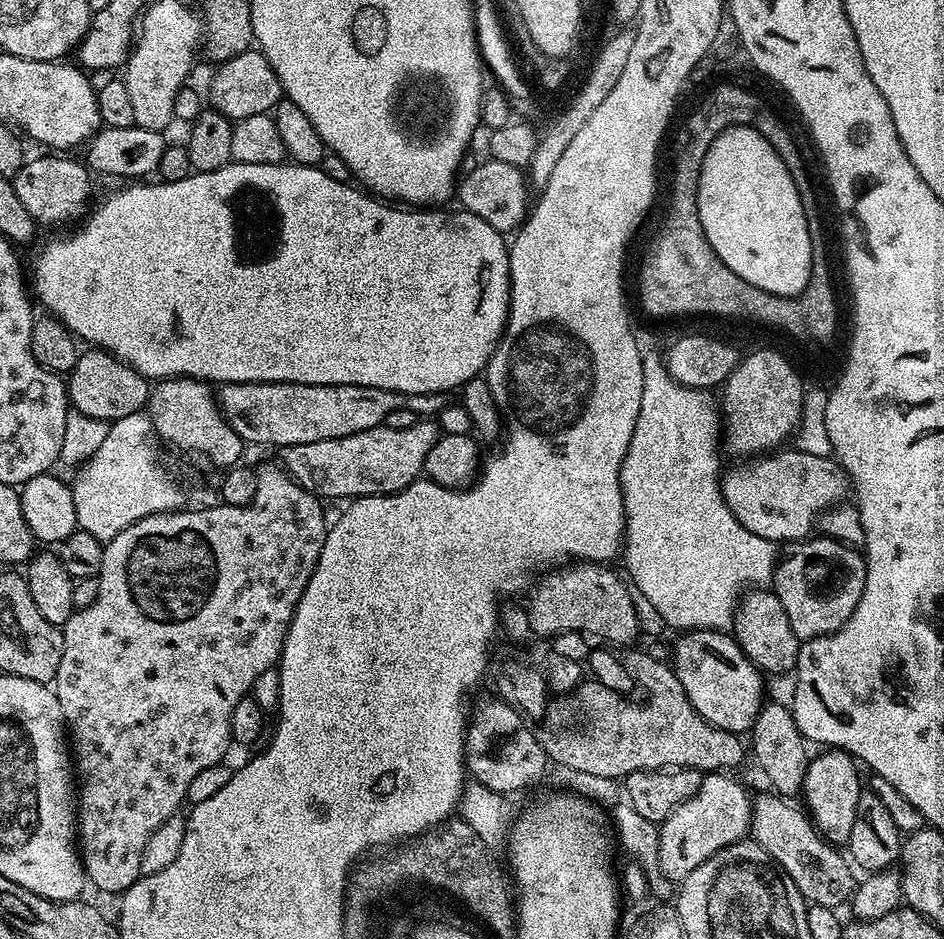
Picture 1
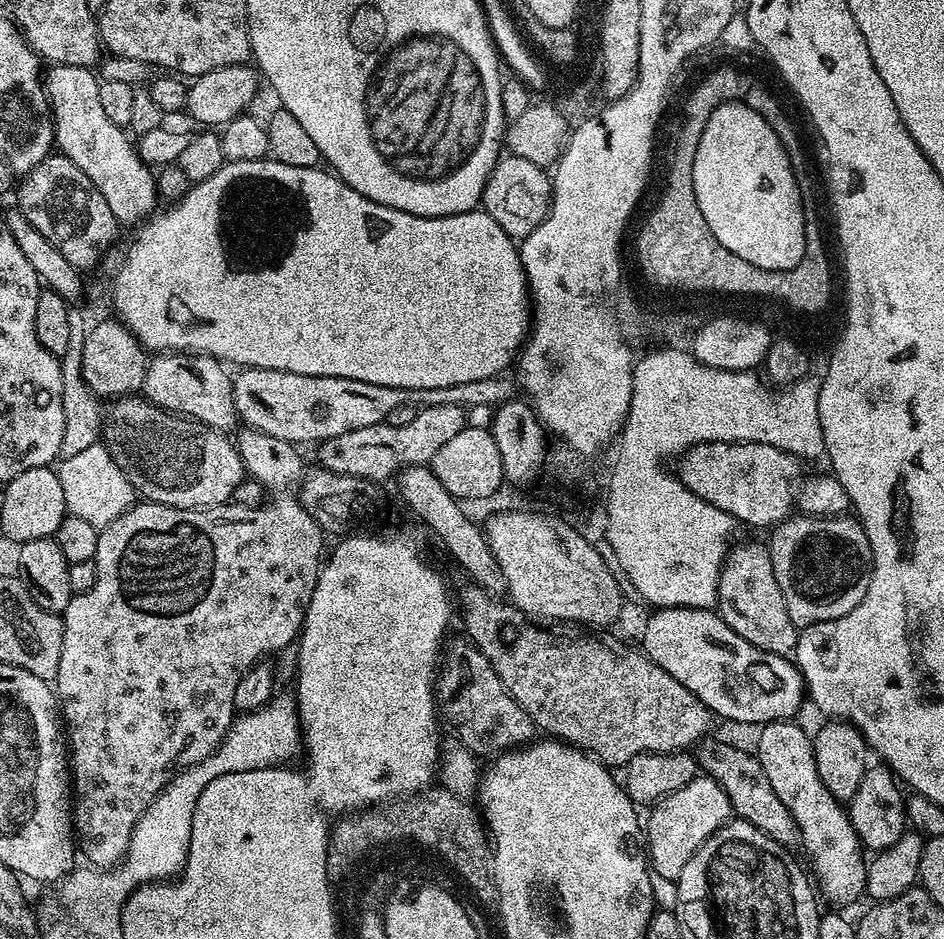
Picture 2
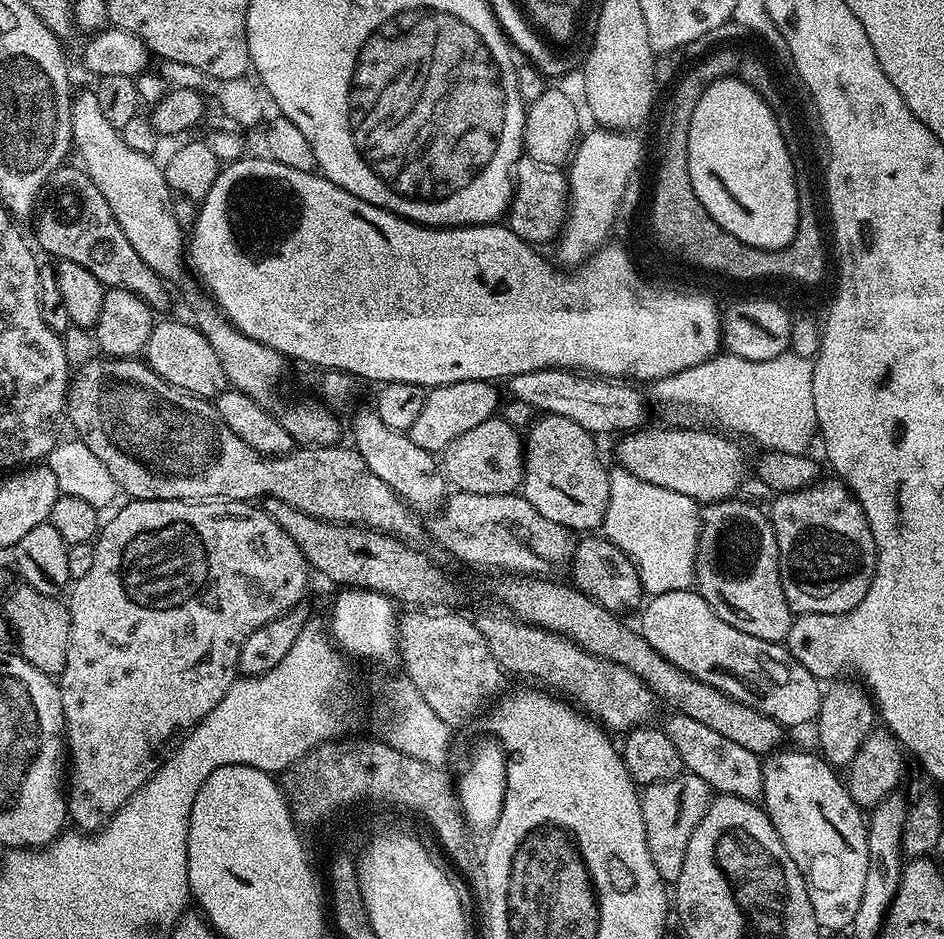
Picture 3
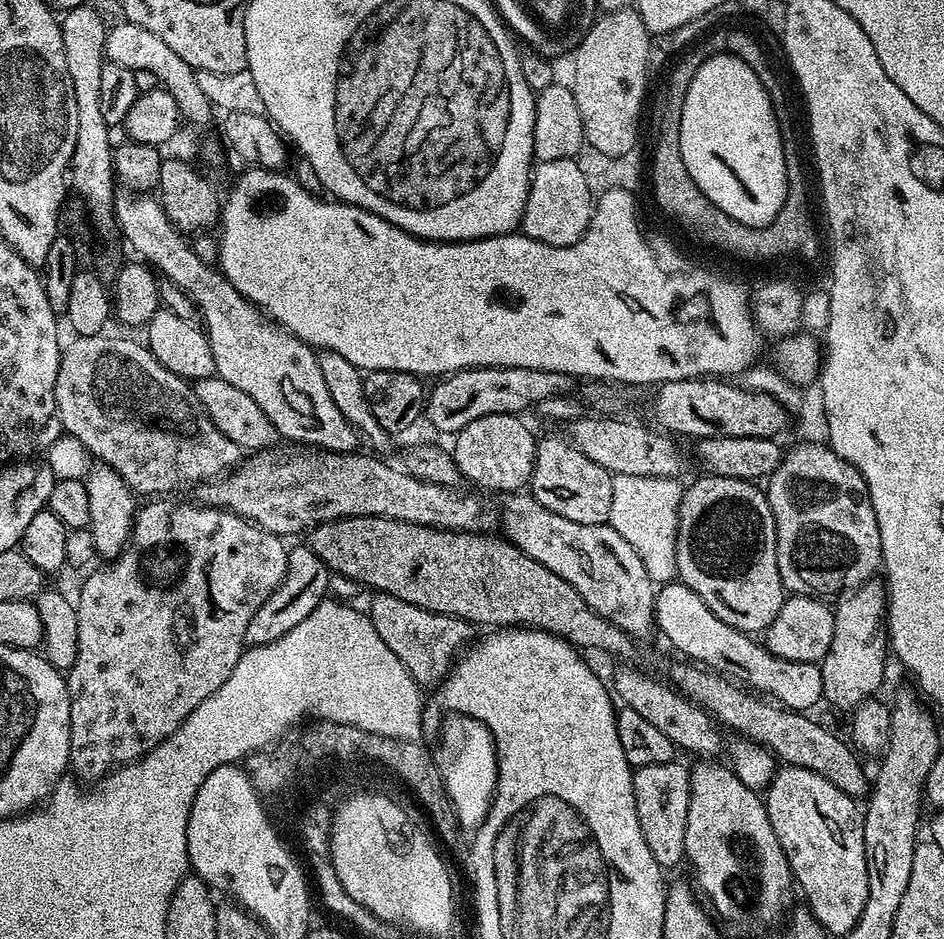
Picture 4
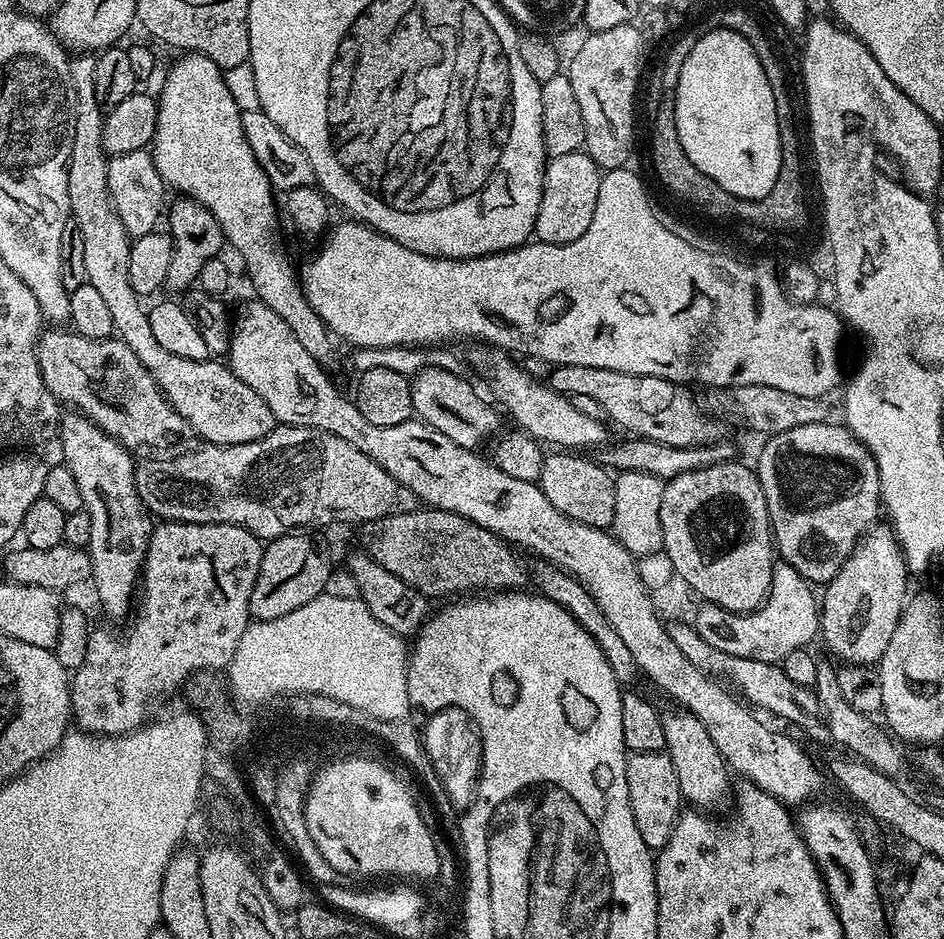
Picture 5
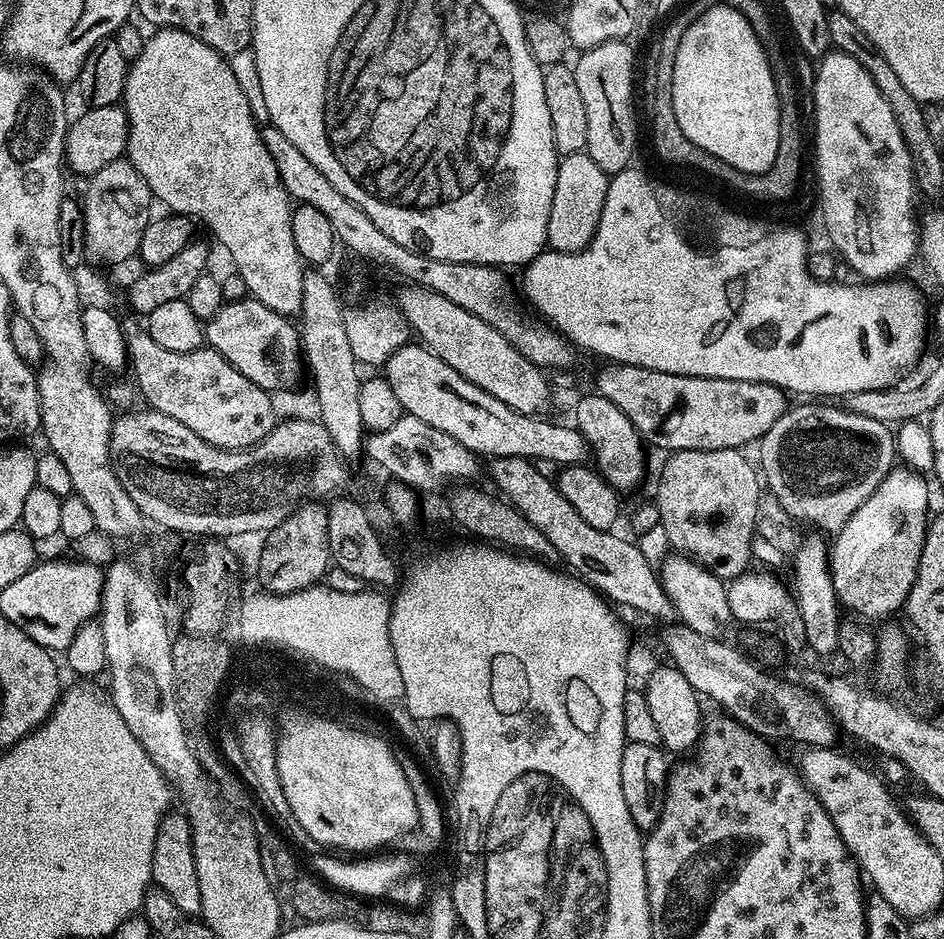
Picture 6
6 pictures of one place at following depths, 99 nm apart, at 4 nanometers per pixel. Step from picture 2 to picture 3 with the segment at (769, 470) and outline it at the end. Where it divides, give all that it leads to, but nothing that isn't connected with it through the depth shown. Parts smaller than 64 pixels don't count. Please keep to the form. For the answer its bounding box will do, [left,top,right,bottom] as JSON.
[615,428,750,506]

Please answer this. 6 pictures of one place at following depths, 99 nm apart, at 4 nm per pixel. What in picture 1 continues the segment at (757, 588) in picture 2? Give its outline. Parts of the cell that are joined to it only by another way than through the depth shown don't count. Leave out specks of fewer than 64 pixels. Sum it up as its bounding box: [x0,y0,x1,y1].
[730,591,802,673]

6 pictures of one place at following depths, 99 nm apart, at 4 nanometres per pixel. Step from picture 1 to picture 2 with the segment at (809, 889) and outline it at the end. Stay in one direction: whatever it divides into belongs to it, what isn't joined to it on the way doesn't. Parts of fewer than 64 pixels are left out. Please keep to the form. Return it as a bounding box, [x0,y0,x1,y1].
[694,739,800,849]

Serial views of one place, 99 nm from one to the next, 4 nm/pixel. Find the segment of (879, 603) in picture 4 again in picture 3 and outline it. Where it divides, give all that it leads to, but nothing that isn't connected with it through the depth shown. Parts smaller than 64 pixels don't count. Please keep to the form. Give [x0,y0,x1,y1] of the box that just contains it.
[814,678,878,770]

